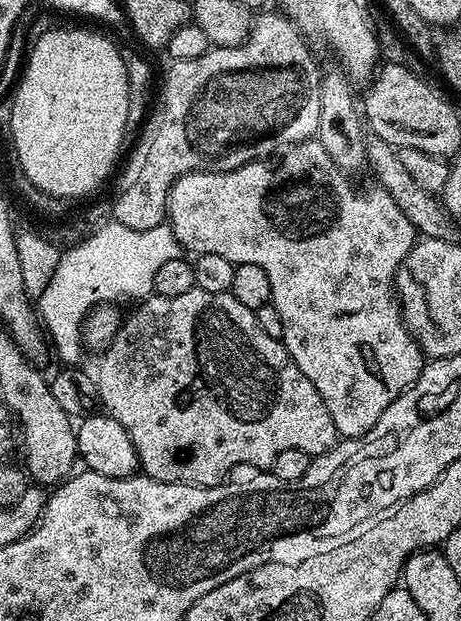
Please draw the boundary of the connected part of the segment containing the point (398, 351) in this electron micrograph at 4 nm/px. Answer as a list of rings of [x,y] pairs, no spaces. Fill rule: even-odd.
[[[308,140],[287,147],[274,160],[246,162],[241,168],[225,172],[202,170],[181,176],[171,186],[167,197],[166,216],[173,236],[184,251],[191,250],[192,255],[216,254],[225,256],[225,260],[236,264],[257,264],[257,268],[265,268],[265,276],[269,276],[271,289],[270,305],[275,306],[281,316],[283,347],[287,349],[297,368],[301,368],[301,372],[309,376],[309,384],[317,388],[321,400],[325,400],[325,408],[329,408],[329,416],[333,416],[336,435],[343,438],[359,438],[365,432],[369,432],[369,428],[373,428],[373,424],[381,420],[381,412],[385,412],[385,408],[389,408],[389,404],[393,404],[397,396],[405,393],[418,380],[419,373],[425,365],[423,351],[419,349],[406,324],[403,323],[403,311],[393,289],[395,272],[399,269],[401,260],[405,260],[405,256],[415,247],[416,228],[409,224],[409,220],[405,220],[405,212],[401,212],[401,208],[393,204],[389,192],[385,192],[377,184],[370,184],[371,186],[365,187],[364,190],[358,190],[351,182],[354,181],[335,166],[335,161],[329,156],[329,152],[325,152],[318,140]]]

